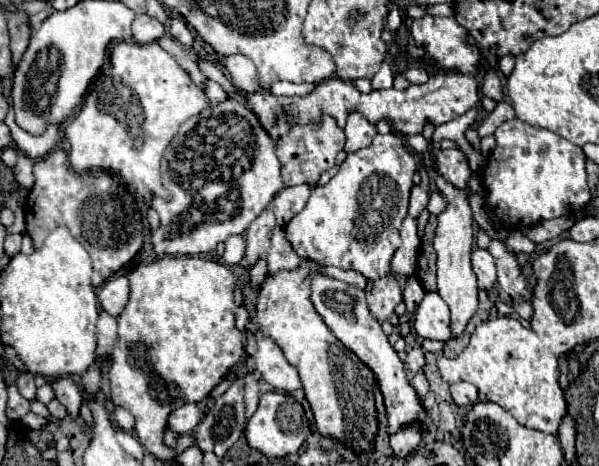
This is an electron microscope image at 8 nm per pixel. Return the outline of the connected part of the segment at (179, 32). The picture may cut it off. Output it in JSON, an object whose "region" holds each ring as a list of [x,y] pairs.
{"region":[[[171,16],[171,20],[169,20],[169,34],[175,40],[179,40],[183,46],[191,46],[193,40],[195,40],[193,32],[189,30],[189,26],[187,26],[187,22],[183,18],[173,18]]]}

